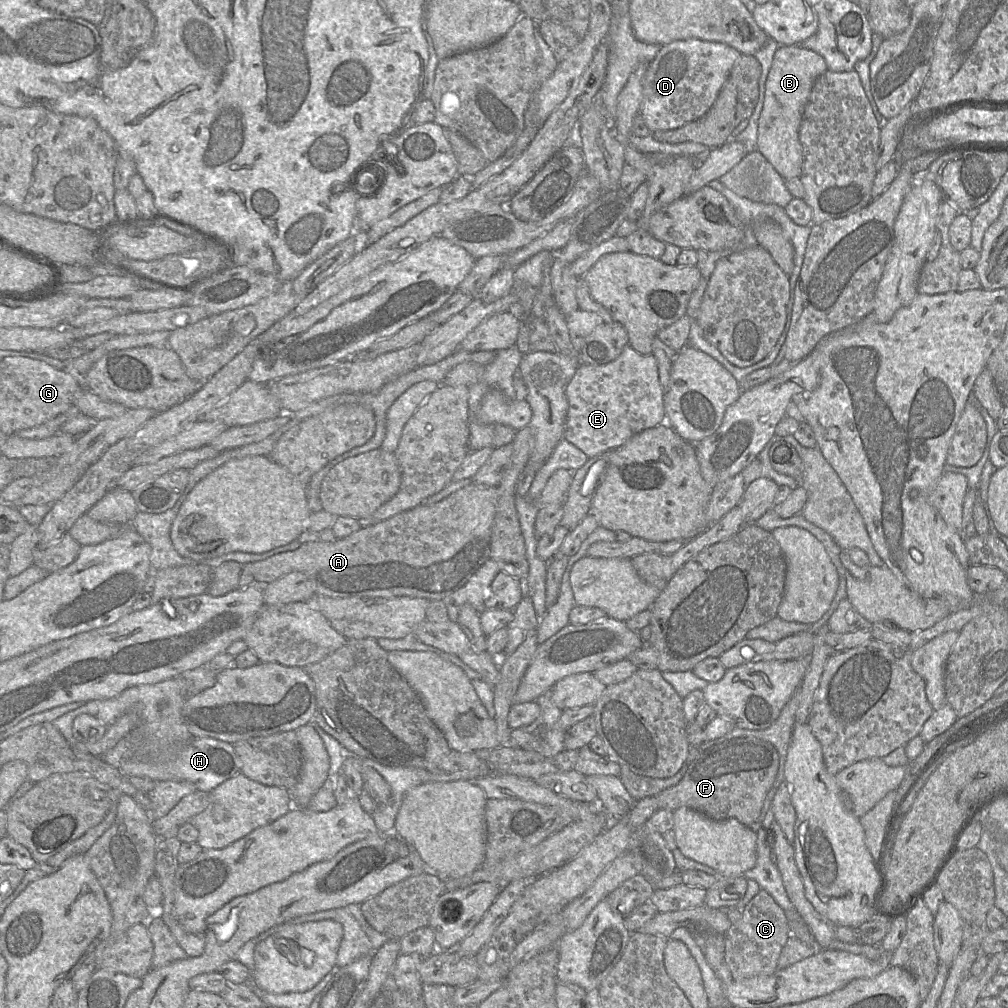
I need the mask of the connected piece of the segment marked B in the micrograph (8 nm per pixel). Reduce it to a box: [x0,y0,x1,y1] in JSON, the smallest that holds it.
[757,45,827,180]

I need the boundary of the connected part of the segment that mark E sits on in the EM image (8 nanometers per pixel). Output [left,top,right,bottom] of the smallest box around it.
[563,344,666,458]

